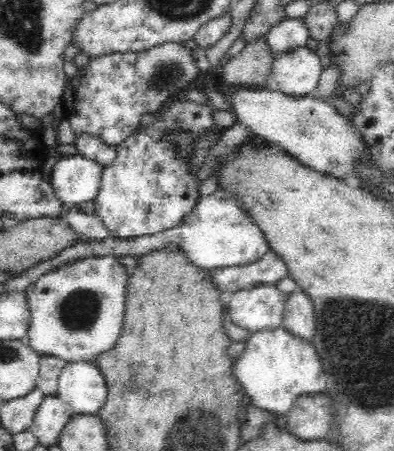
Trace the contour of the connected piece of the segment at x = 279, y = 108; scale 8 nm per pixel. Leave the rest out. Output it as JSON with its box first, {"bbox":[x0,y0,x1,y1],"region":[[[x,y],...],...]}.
{"bbox":[223,88,364,178],"region":[[[227,88],[223,96],[231,104],[238,122],[245,124],[251,135],[255,134],[285,149],[301,164],[335,178],[356,170],[356,158],[360,158],[364,142],[356,136],[352,124],[338,113],[331,102],[316,98],[315,95],[293,97],[280,90],[269,92],[266,88]]]}

